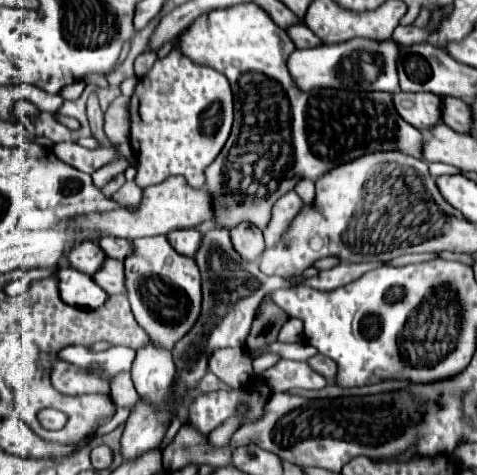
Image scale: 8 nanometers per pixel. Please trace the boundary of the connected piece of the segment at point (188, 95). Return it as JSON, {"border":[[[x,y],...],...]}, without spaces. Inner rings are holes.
{"border":[[[179,49],[157,59],[149,73],[139,77],[137,89],[129,103],[131,113],[131,149],[137,155],[137,185],[141,189],[163,183],[167,177],[183,175],[193,189],[205,185],[205,167],[215,161],[223,149],[233,125],[233,93],[227,77],[209,65],[197,65]]]}

